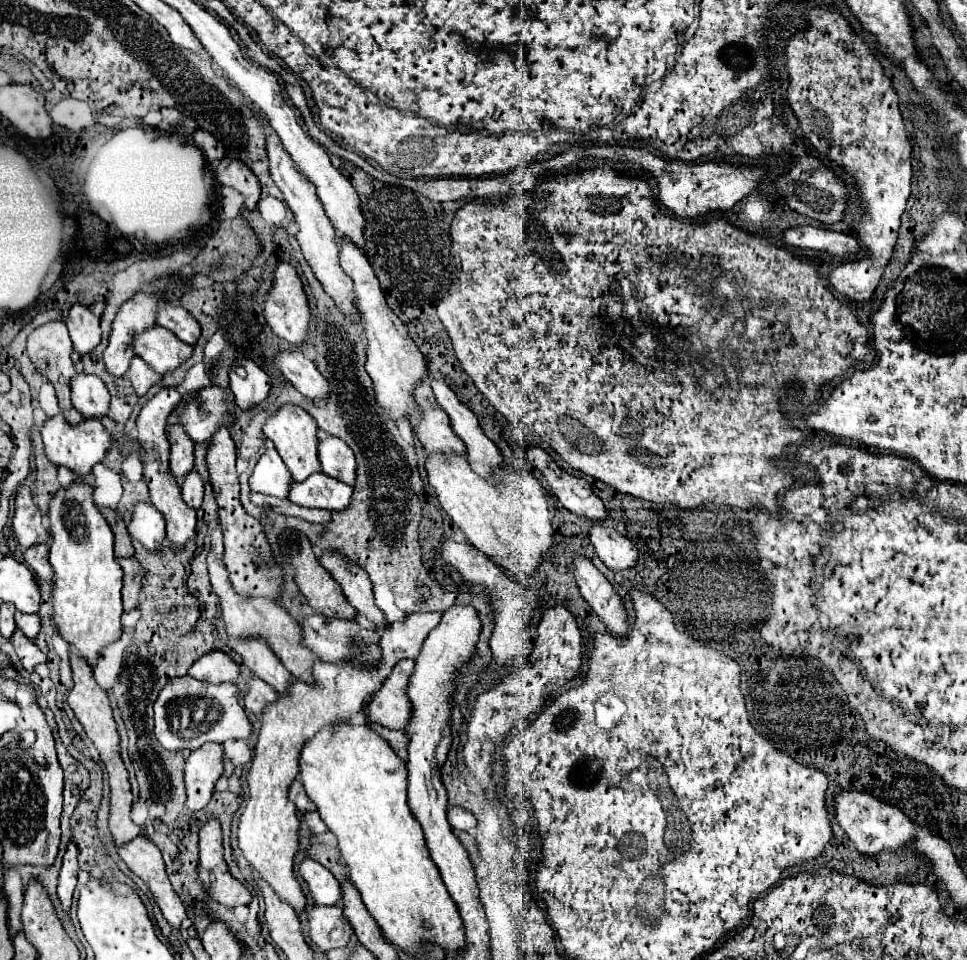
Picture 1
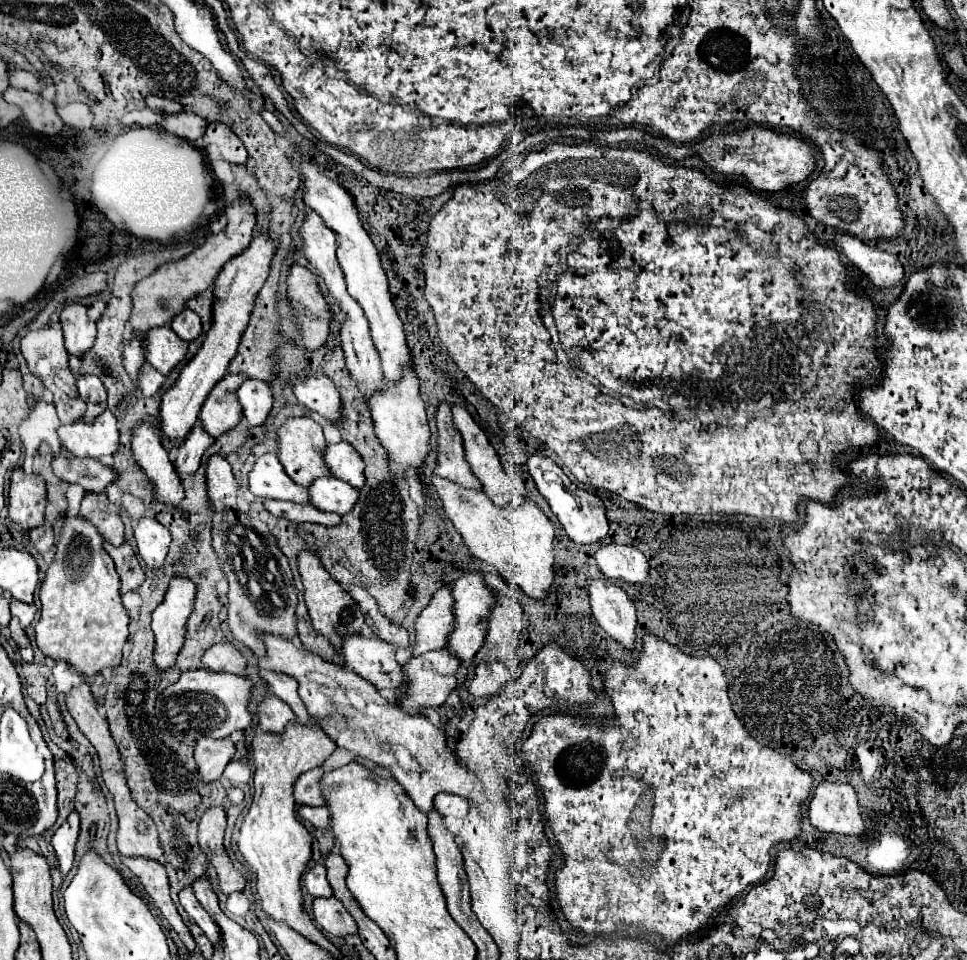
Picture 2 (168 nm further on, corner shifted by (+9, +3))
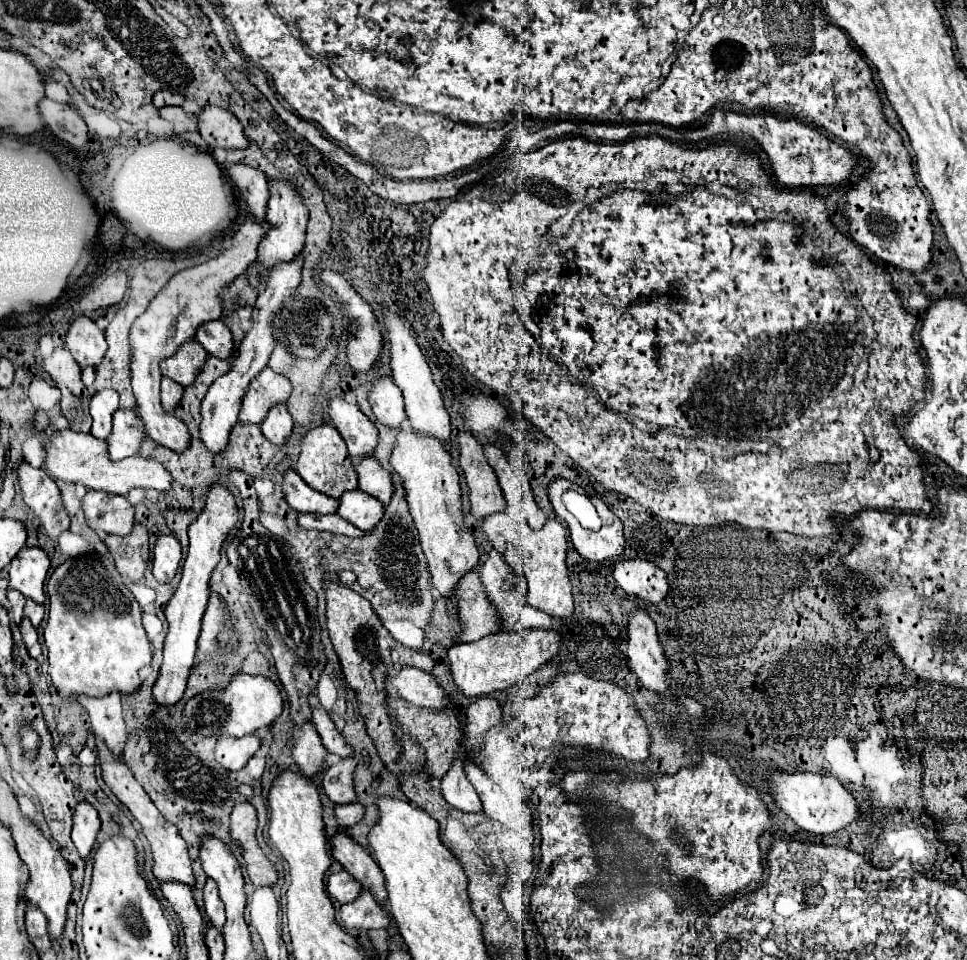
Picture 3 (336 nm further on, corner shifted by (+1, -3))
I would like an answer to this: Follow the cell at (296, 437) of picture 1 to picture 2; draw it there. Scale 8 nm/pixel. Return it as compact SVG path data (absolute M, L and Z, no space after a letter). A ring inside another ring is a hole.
M310 417L288 419L278 429L278 445L280 445L278 459L294 483L306 487L310 481L330 475L330 467L326 467L326 461L322 459L322 451L326 451L326 439L324 439L322 427L316 421L312 421Z

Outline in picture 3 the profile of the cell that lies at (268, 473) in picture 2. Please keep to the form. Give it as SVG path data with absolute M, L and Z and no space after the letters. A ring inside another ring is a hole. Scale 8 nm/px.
M288 469L284 473L282 493L284 493L284 501L298 513L326 515L326 513L336 513L336 507L338 507L338 499L332 499L308 487L294 469Z

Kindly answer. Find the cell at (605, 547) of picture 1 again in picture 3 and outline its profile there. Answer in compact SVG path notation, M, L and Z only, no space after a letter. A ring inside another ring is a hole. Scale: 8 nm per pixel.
M646 559L616 561L612 577L628 595L650 603L660 603L668 593L666 573Z

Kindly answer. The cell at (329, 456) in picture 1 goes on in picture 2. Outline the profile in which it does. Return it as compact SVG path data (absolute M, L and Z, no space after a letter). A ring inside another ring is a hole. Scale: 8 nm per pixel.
M342 441L338 445L328 445L324 459L336 479L342 479L356 489L360 489L362 483L366 483L366 475L364 475L366 465L362 463L362 457L350 443Z

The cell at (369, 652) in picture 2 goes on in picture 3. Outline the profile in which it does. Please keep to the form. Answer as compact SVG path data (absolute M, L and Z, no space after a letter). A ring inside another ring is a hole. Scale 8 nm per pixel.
M396 665L390 669L386 689L388 693L398 693L402 699L418 707L442 709L448 703L448 699L444 701L444 691L438 683L430 679L430 673L408 665Z

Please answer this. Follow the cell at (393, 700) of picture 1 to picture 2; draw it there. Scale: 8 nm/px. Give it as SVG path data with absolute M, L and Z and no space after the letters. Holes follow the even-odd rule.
M438 649L438 651L428 651L422 653L418 657L412 657L406 665L404 665L404 673L408 677L408 691L406 695L398 701L400 709L408 715L418 715L420 709L424 707L440 707L446 703L446 699L450 697L452 691L458 689L458 671L460 671L460 663L456 655L450 655L450 651L446 649Z

